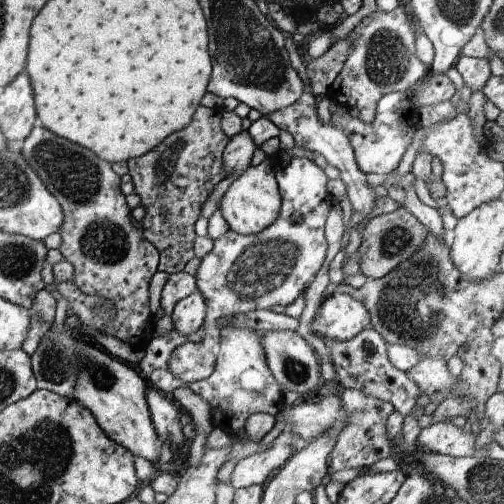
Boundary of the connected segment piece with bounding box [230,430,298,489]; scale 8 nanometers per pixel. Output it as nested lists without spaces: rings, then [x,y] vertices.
[[[283,430],[272,442],[272,446],[264,452],[247,456],[244,459],[236,461],[233,467],[232,486],[240,489],[252,485],[261,485],[268,480],[273,470],[281,469],[295,451],[291,443],[296,434]]]

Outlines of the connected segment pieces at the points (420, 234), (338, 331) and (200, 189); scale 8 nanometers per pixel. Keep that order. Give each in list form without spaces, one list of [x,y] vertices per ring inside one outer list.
[[[405,206],[369,219],[362,233],[361,245],[358,249],[360,271],[372,279],[386,276],[404,260],[408,260],[424,244],[426,236],[428,236],[427,228]]]
[[[335,293],[322,302],[318,317],[316,321],[309,324],[309,328],[319,335],[319,339],[323,337],[330,342],[342,342],[358,336],[358,332],[362,332],[362,329],[370,326],[370,324],[370,312],[366,310],[366,306],[362,302],[348,294]]]
[[[200,105],[190,124],[166,136],[158,147],[143,156],[127,161],[134,193],[140,196],[145,210],[141,220],[144,238],[158,249],[157,270],[166,274],[184,271],[186,263],[195,257],[193,248],[197,235],[194,224],[215,186],[226,178],[222,168],[223,152],[231,138],[220,127],[222,114],[219,107]]]

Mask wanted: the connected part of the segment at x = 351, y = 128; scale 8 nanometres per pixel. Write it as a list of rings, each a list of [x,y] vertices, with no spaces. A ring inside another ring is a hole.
[[[391,92],[384,95],[376,108],[374,122],[364,124],[358,117],[352,117],[346,108],[335,106],[331,110],[330,123],[338,130],[342,130],[350,138],[351,146],[355,152],[355,159],[360,170],[376,172],[385,176],[396,171],[400,160],[408,146],[412,144],[414,133],[420,127],[419,109],[414,105],[410,92]]]

